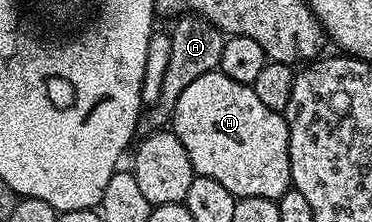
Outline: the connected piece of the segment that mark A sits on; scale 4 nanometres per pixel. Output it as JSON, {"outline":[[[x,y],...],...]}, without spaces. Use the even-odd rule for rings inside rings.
{"outline":[[[183,16],[176,22],[179,23],[176,24],[175,30],[170,31],[169,65],[165,67],[165,81],[161,83],[161,96],[156,102],[150,103],[145,114],[145,122],[148,122],[151,128],[163,128],[170,123],[171,114],[177,104],[177,96],[181,96],[181,92],[185,92],[185,88],[189,88],[189,84],[193,84],[197,76],[205,76],[211,70],[219,69],[221,48],[225,41],[223,31],[198,16]]]}

